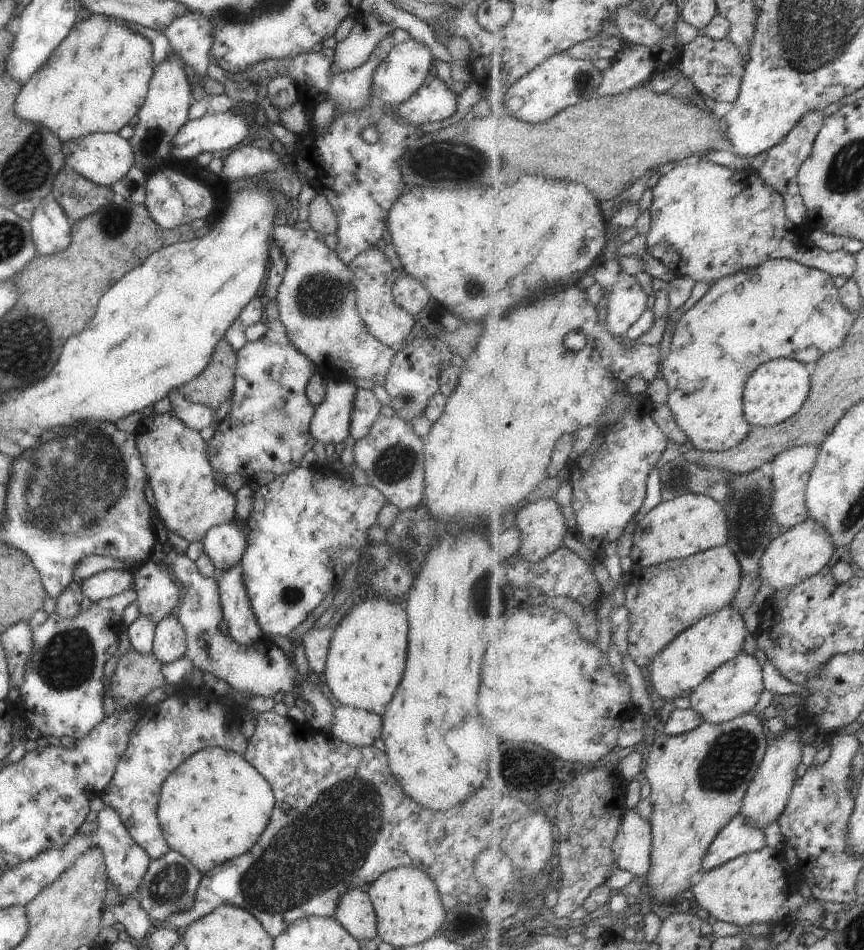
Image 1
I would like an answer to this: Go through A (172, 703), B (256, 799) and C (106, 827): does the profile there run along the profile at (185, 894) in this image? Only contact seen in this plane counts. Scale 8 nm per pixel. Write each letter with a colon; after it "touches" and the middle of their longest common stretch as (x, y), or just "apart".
A: touches (160, 855)
B: touches (187, 859)
C: touches (141, 878)

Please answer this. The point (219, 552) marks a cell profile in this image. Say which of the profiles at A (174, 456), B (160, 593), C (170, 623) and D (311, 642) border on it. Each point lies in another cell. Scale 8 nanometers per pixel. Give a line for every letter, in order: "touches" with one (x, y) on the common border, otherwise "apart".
A: touches (213, 525)
B: apart
C: apart
D: apart

